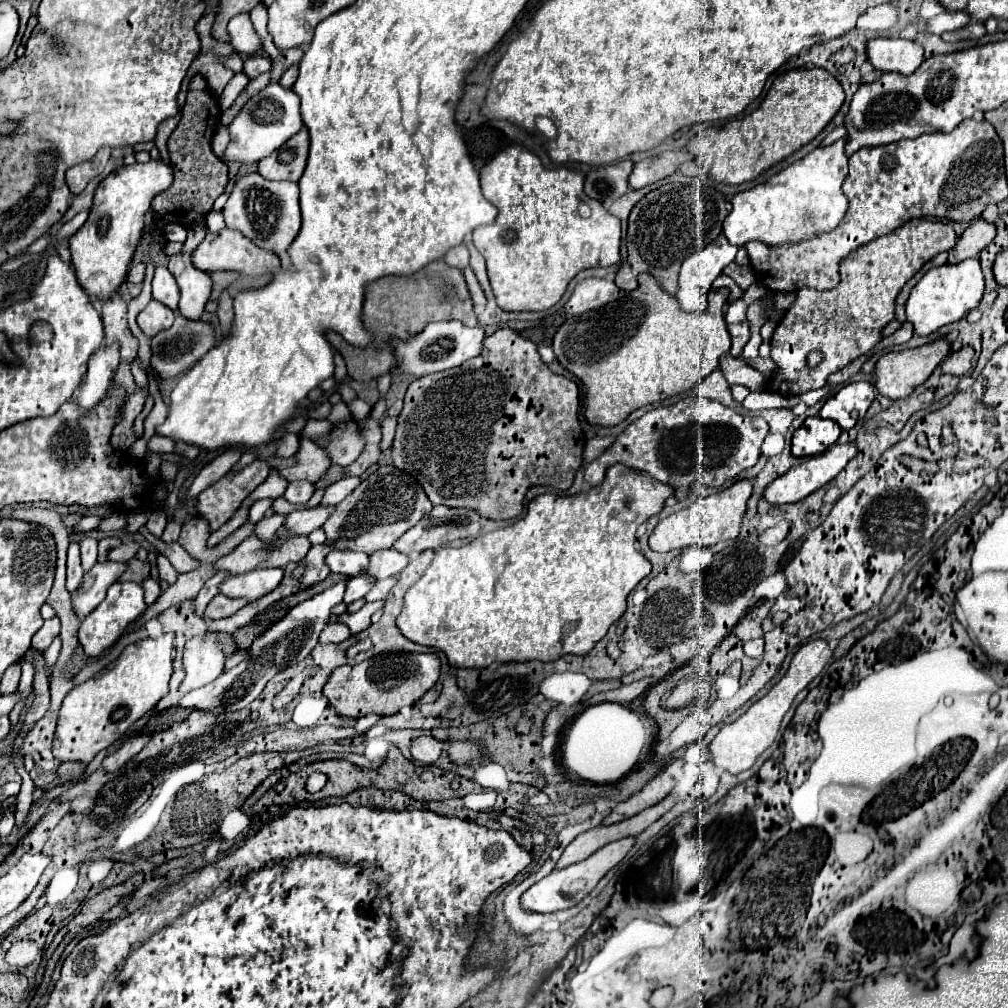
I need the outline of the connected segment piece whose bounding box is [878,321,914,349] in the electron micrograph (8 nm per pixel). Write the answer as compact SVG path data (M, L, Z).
M904 321L904 325L894 333L894 335L890 335L890 337L886 337L886 339L882 339L882 343L878 345L880 349L886 349L886 347L892 347L892 345L900 345L900 343L906 343L906 341L910 341L910 337L912 337L912 333L914 333L914 327L912 327L912 323L906 323Z

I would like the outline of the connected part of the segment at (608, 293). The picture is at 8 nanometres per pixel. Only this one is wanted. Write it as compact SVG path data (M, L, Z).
M588 277L584 281L580 281L572 293L572 297L568 299L568 303L564 305L566 315L582 315L590 309L600 309L606 303L614 301L614 297L622 297L624 291L622 289L614 289L616 285L612 281L606 279L598 279L598 277Z

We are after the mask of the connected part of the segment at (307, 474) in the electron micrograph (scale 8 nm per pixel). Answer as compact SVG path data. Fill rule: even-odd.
M300 435L300 449L296 453L296 459L298 459L296 465L280 471L280 475L288 481L306 479L310 483L316 483L330 467L330 459L326 457L326 453L320 447L316 447L316 443L312 443L302 435Z

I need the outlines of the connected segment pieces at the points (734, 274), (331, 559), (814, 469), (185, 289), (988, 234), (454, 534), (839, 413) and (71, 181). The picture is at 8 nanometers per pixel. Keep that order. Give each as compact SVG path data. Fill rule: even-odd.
M732 263L732 265L724 267L722 273L728 275L728 277L732 277L732 279L738 283L738 287L740 287L742 291L748 289L748 287L754 283L754 271L752 271L752 267L748 267L748 265Z
M332 549L326 557L326 563L334 573L358 573L356 569L368 569L370 559L366 553Z
M836 443L836 445L828 447L824 453L820 453L820 455L816 455L816 457L812 457L812 459L808 459L808 461L804 461L804 463L792 467L792 471L786 471L784 475L780 475L780 479L774 479L774 481L766 487L764 499L766 499L768 503L772 503L772 505L796 503L796 501L808 497L810 493L814 493L816 489L820 489L822 485L826 485L828 481L832 481L832 479L846 467L846 463L848 463L856 453L858 453L856 443L844 443L844 445L838 445L838 443Z
M194 225L188 229L188 239L178 255L170 257L168 269L180 285L180 305L178 313L186 319L200 319L204 307L212 293L212 279L208 273L196 269L192 265L192 251L202 243L206 229L202 225Z
M976 219L958 239L956 247L950 251L948 263L958 263L968 257L976 257L986 245L990 245L996 237L996 225L988 223L986 219Z
M438 505L408 529L392 547L408 551L436 549L454 539L476 537L482 529L482 517L472 509L452 509Z
M868 381L848 383L824 403L820 417L836 421L842 429L852 429L866 415L874 399L876 389L872 383Z
M102 147L102 149L94 155L92 161L86 161L86 163L82 163L82 165L74 165L74 167L70 167L70 169L66 171L66 183L68 183L72 195L82 193L84 187L88 185L88 181L94 179L96 175L100 175L100 173L104 171L104 167L106 167L106 163L108 163L108 159L110 159L110 153L112 153L112 149Z

